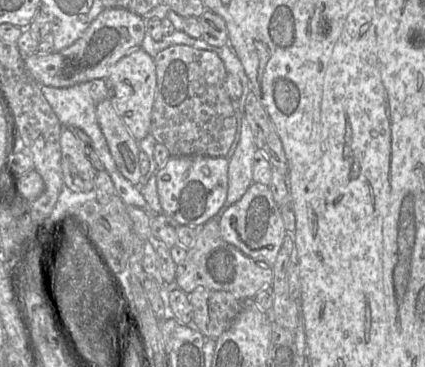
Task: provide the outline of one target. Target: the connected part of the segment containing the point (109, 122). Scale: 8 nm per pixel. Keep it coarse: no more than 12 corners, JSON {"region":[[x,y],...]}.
{"region":[[110,99],[96,117],[121,174],[142,185],[139,142]]}

